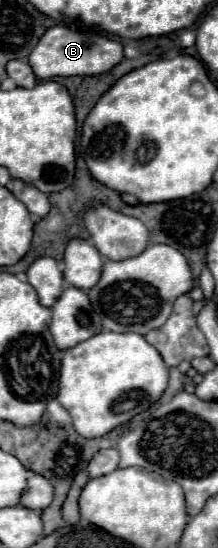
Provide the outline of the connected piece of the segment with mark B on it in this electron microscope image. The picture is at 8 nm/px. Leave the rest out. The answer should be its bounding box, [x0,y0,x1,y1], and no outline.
[29,25,123,79]

